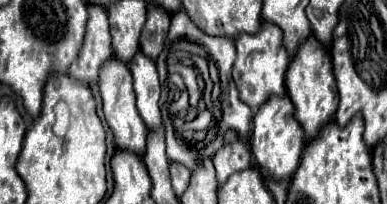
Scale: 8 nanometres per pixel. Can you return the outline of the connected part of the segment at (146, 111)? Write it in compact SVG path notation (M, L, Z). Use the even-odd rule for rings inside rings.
M141 51L133 57L129 63L129 69L133 73L133 87L137 95L137 109L147 123L147 127L153 131L163 125L161 121L161 109L159 109L159 97L161 97L161 83L157 75L155 63L145 57Z

